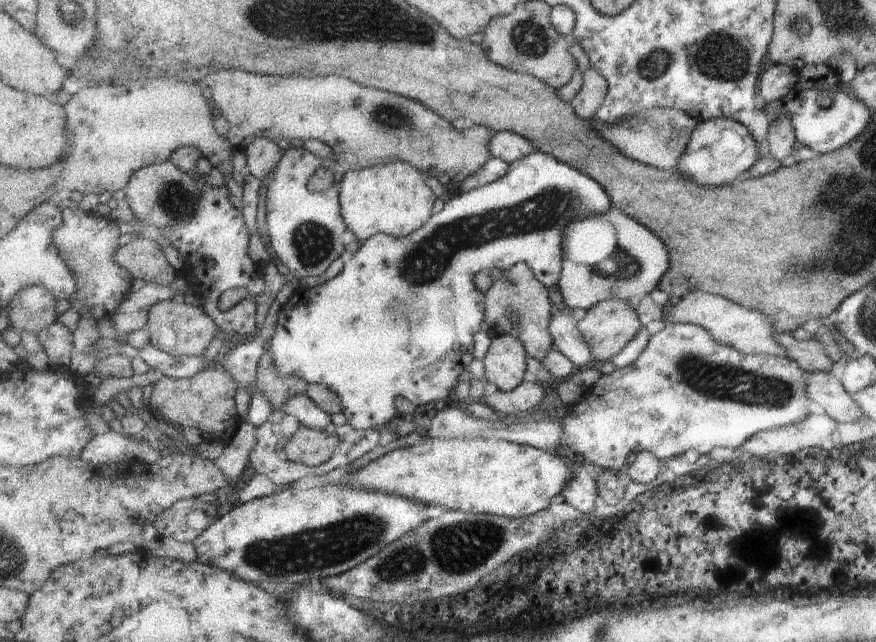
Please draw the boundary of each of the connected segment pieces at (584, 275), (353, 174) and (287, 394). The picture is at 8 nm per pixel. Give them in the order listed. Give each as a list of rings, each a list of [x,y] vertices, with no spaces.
[[[614,206],[604,216],[609,222],[613,222],[613,226],[617,230],[619,250],[615,254],[616,270],[611,274],[594,271],[583,264],[575,264],[575,261],[569,260],[569,256],[565,256],[558,289],[564,303],[570,309],[579,308],[587,312],[607,300],[631,302],[633,298],[643,298],[657,289],[661,278],[670,272],[672,264],[669,250],[659,236],[656,236],[646,225]]]
[[[403,160],[347,171],[340,186],[340,204],[346,226],[362,243],[380,233],[394,238],[410,236],[432,220],[440,206],[440,200],[425,182],[425,176],[413,164]]]
[[[268,342],[262,343],[266,352],[261,356],[257,388],[261,394],[265,394],[275,410],[282,410],[293,396],[307,394],[309,384],[301,376],[281,376],[273,362],[273,352],[267,344]]]

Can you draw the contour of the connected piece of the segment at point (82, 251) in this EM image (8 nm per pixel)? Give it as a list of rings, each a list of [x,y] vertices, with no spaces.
[[[67,199],[59,203],[63,210],[63,226],[55,230],[55,246],[59,254],[72,270],[78,273],[78,291],[69,299],[70,309],[77,310],[79,315],[89,312],[93,318],[113,319],[119,306],[128,298],[133,277],[127,268],[122,268],[116,262],[119,246],[120,226],[112,219],[100,214],[89,215],[77,202]]]

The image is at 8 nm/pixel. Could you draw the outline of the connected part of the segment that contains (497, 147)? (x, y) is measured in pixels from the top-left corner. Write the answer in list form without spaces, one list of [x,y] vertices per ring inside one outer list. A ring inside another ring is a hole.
[[[493,129],[493,138],[489,148],[492,157],[507,160],[508,164],[513,164],[525,156],[536,151],[533,144],[526,137],[520,136],[512,131],[501,131]]]

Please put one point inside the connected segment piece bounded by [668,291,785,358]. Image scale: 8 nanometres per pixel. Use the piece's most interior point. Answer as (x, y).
(750, 332)

